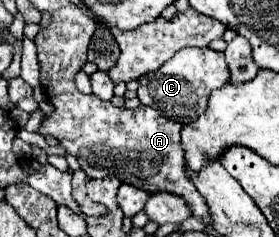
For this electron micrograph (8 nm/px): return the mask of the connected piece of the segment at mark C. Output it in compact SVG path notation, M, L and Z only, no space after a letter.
M182 48L156 72L140 76L138 78L140 88L136 90L136 94L142 106L150 106L174 122L190 124L206 110L210 92L214 88L224 86L226 82L228 70L222 52L214 52L210 48Z

